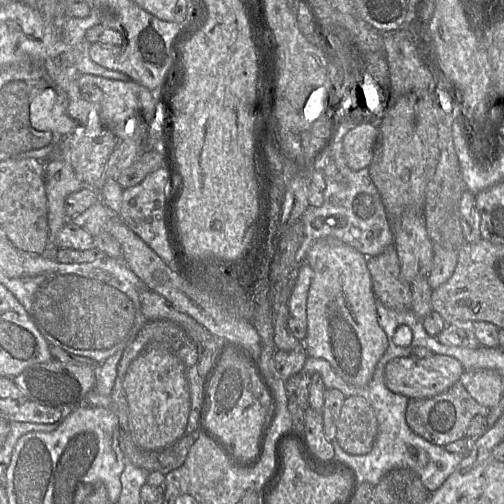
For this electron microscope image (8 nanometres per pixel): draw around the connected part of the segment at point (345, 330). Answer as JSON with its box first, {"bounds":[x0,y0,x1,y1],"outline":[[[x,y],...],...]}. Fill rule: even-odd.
{"bounds":[301,237,388,387],"outline":[[[325,237],[312,243],[306,254],[306,261],[313,270],[313,278],[307,296],[307,334],[305,339],[301,341],[304,343],[306,354],[309,357],[322,358],[328,361],[335,372],[348,384],[355,387],[365,387],[372,379],[376,364],[388,347],[387,335],[377,321],[376,297],[372,289],[371,274],[367,266],[368,257],[334,237]]]}

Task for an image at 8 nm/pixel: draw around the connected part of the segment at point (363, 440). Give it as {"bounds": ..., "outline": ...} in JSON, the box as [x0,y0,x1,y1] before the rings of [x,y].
{"bounds":[335,395,378,455],"outline":[[[361,395],[346,397],[337,422],[335,440],[352,455],[364,455],[371,451],[378,430],[374,410]]]}

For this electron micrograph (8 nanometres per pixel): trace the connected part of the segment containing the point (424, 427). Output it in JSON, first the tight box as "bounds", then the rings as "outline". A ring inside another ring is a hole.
{"bounds":[405,383,489,446],"outline":[[[455,383],[445,392],[426,399],[409,399],[405,419],[408,427],[428,442],[442,446],[462,439],[475,416],[487,417],[489,408],[479,404],[463,387]]]}

